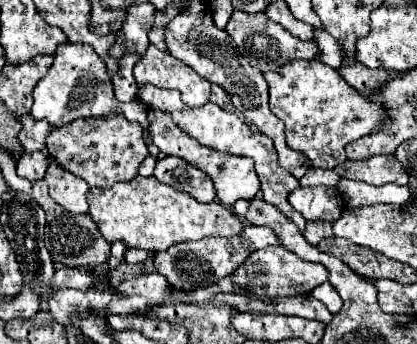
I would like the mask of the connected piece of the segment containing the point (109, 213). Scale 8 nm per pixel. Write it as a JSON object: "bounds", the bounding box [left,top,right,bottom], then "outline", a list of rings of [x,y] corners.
{"bounds":[88,175,244,253],"outline":[[[136,175],[132,181],[116,183],[108,189],[90,189],[88,205],[90,205],[88,215],[94,219],[96,227],[100,229],[100,233],[108,241],[108,245],[112,245],[114,241],[122,241],[126,247],[144,249],[148,253],[158,253],[158,251],[168,249],[174,243],[182,243],[182,241],[198,241],[204,237],[234,237],[244,227],[242,221],[230,211],[230,207],[220,205],[216,201],[202,205],[196,199],[192,199],[188,193],[180,193],[180,191],[156,181],[156,177]]]}

